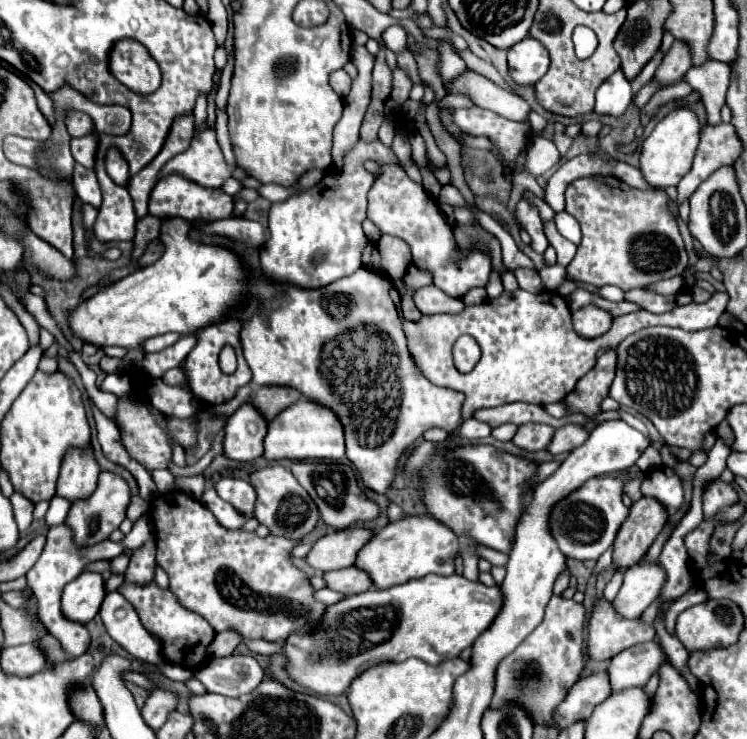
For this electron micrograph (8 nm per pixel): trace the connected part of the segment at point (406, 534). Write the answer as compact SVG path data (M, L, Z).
M417 514L405 516L401 522L391 522L381 532L375 532L371 542L359 552L355 566L371 576L375 588L389 588L427 574L451 576L459 550L461 540L449 526L429 514Z

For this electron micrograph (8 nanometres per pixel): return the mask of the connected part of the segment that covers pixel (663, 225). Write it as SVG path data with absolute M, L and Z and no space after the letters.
M589 176L573 180L565 192L571 192L567 200L567 212L581 224L583 240L577 248L575 258L567 266L567 272L579 282L591 286L619 286L621 290L643 288L653 282L681 276L687 268L687 252L683 238L677 230L677 220L669 212L669 196L665 190L637 190L613 176Z

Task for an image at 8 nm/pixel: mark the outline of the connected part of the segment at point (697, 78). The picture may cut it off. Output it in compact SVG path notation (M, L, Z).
M705 62L703 66L691 68L685 74L685 80L699 92L709 124L721 124L719 110L725 104L725 94L731 80L731 68L721 62Z

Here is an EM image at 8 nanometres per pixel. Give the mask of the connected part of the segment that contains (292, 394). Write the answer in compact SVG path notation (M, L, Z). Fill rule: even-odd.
M257 388L253 394L253 404L261 410L261 414L267 420L273 420L279 412L283 412L287 406L295 404L301 398L301 392L295 392L295 388Z

